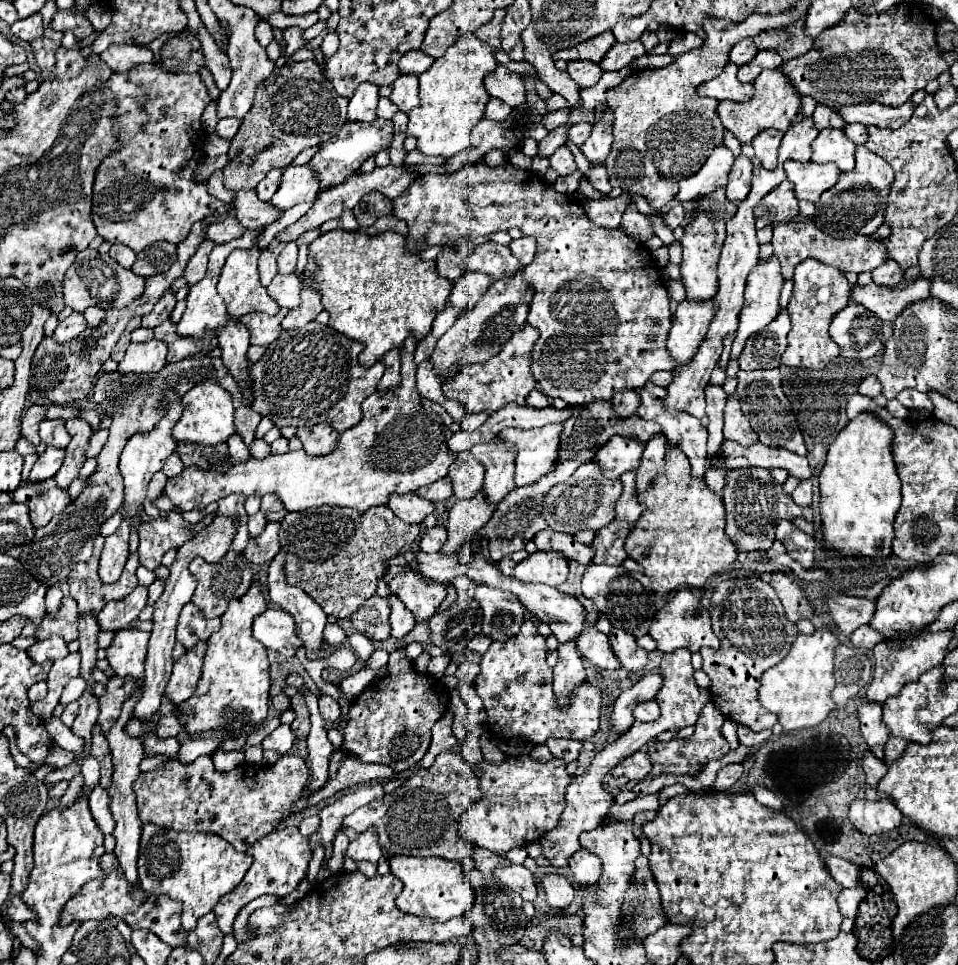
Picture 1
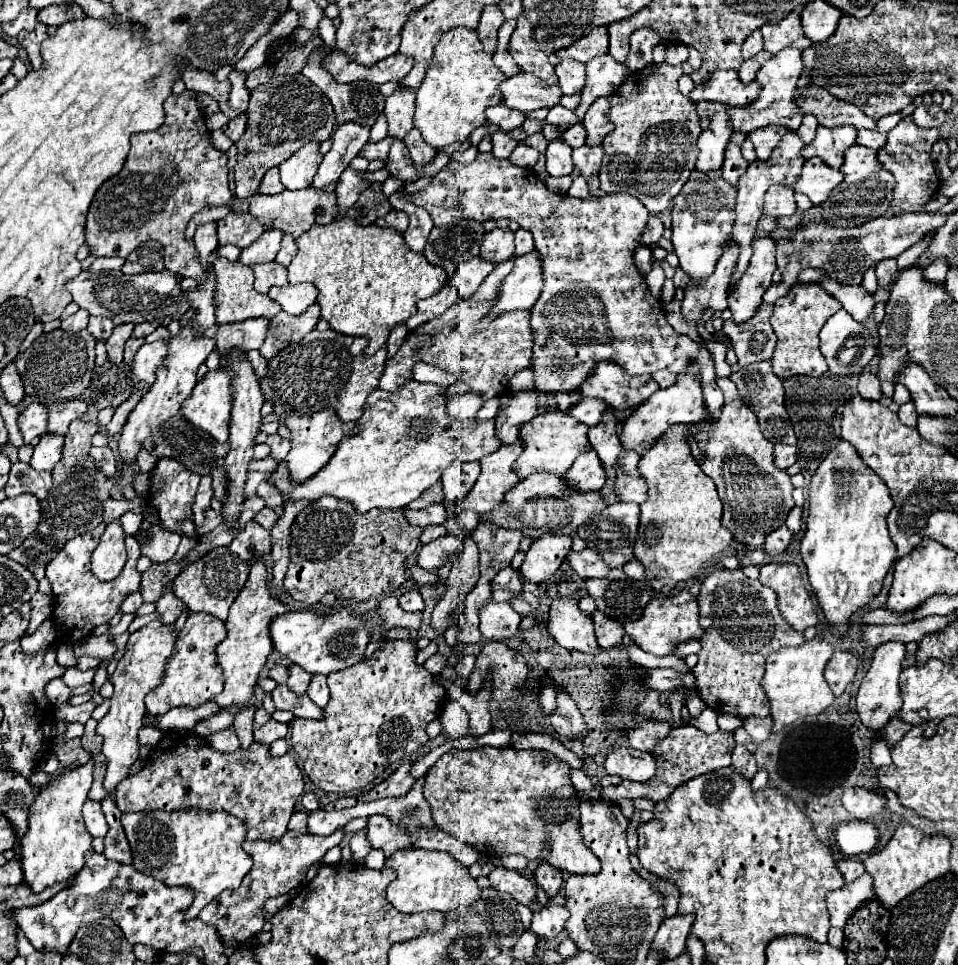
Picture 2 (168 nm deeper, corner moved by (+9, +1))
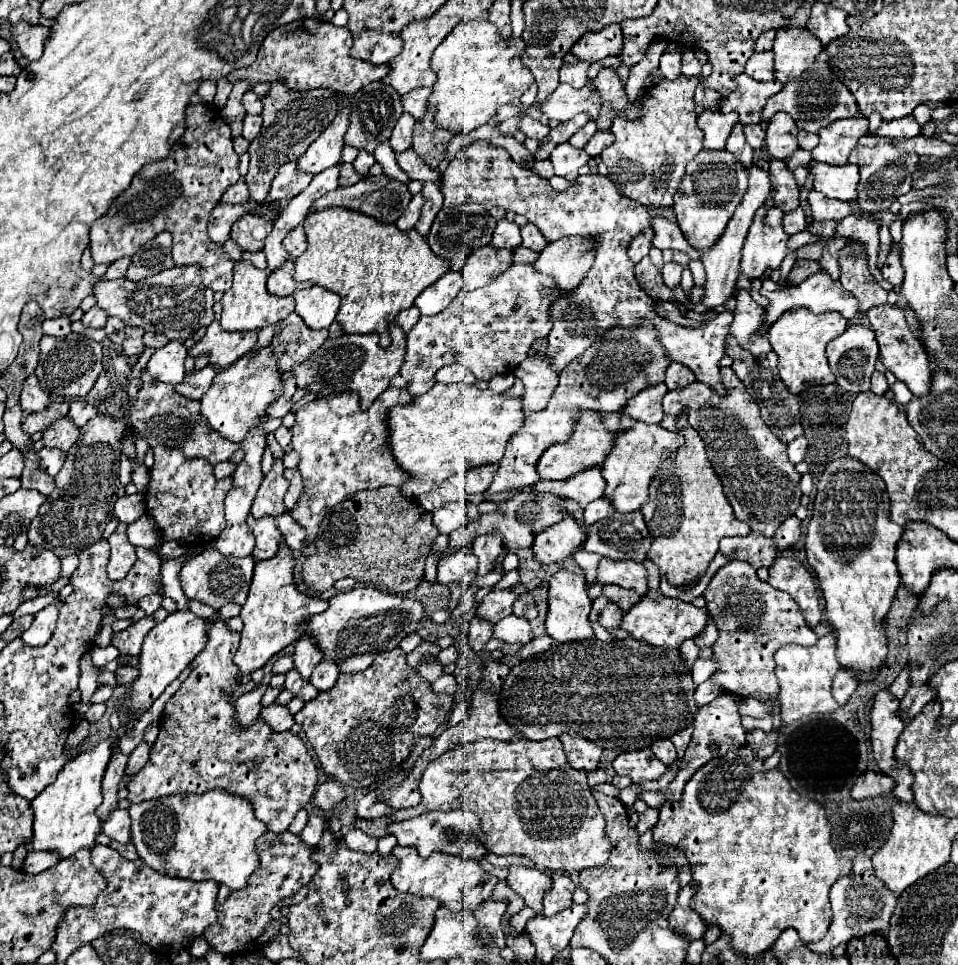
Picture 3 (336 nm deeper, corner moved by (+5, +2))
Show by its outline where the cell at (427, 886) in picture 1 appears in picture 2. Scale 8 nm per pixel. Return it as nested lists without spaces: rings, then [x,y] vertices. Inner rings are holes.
[[[407,848],[399,850],[385,860],[387,868],[397,872],[397,878],[387,888],[387,900],[393,904],[395,910],[403,914],[423,912],[423,910],[437,910],[437,912],[451,912],[461,906],[471,906],[479,900],[481,888],[477,886],[475,878],[471,878],[469,868],[465,868],[457,858],[445,852],[429,852]]]

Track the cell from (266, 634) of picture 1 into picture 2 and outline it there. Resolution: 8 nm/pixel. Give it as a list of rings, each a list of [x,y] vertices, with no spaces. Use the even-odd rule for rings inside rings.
[[[311,610],[305,612],[287,612],[275,616],[269,624],[269,636],[273,648],[289,658],[293,664],[299,664],[309,674],[331,674],[337,670],[345,670],[363,658],[369,636],[375,628],[375,618],[365,618],[359,612],[339,610],[335,614],[315,614]]]

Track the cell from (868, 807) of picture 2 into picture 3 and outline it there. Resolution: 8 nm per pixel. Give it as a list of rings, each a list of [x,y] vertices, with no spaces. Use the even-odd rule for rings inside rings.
[[[867,769],[859,775],[857,783],[851,789],[853,799],[865,799],[865,797],[877,797],[877,795],[885,795],[891,793],[895,787],[895,781],[889,775],[883,775],[879,771]]]

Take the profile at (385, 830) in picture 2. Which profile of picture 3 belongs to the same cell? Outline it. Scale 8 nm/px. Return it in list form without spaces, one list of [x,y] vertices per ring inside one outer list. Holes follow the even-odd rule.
[[[453,809],[447,813],[423,813],[415,819],[407,821],[395,821],[389,825],[389,833],[397,837],[399,845],[413,845],[419,849],[421,857],[429,857],[435,851],[449,853],[449,855],[461,855],[473,861],[481,861],[483,857],[489,855],[483,839],[481,839],[481,821],[477,821],[477,815],[471,811],[461,811]]]

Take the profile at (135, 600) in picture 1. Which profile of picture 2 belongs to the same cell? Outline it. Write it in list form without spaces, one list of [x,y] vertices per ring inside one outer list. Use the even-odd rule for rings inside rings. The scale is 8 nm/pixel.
[[[133,592],[133,594],[129,594],[123,602],[121,602],[121,608],[119,608],[119,612],[121,614],[127,614],[127,612],[135,612],[139,606],[141,606],[141,594],[139,592]]]

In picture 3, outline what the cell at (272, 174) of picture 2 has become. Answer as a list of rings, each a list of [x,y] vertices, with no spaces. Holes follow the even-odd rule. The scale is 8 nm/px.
[[[295,161],[285,163],[283,167],[279,167],[279,173],[273,179],[269,199],[277,203],[287,203],[289,199],[293,199],[293,195],[299,195],[311,183],[311,179],[313,175],[305,175],[303,171],[297,171]]]

